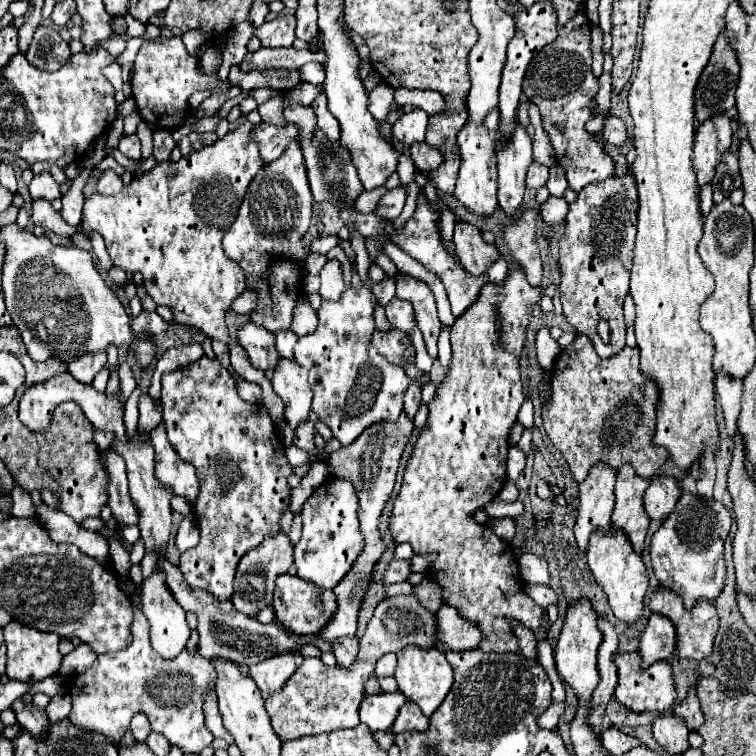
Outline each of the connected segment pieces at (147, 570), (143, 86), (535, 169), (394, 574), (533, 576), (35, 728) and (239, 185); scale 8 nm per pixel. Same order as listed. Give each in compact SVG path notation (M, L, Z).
M146 553L144 555L144 559L142 559L142 579L146 581L152 573L154 573L154 565L156 565L156 561L158 561L158 555L156 553Z
M182 37L168 39L146 39L136 55L134 61L134 77L132 77L132 93L136 97L136 107L142 119L148 125L154 125L156 129L172 129L176 125L182 125L188 117L188 97L196 91L214 91L224 93L230 91L228 81L220 81L218 75L204 75L198 59L192 57Z
M532 163L528 167L528 177L526 177L526 187L528 189L540 189L546 185L548 181L548 175L550 175L550 169L540 165L540 163Z
M394 559L386 571L386 583L402 583L408 579L410 575L410 561L404 561L404 559Z
M522 555L518 561L520 567L520 577L528 583L550 583L548 577L548 567L546 567L546 559L544 557L536 557L536 555Z
M16 699L12 709L22 727L28 727L32 735L44 735L44 727L48 727L48 717L44 709L38 709L32 701L24 701L24 699Z
M242 121L214 145L182 157L178 163L158 163L152 171L134 177L118 195L94 193L86 197L80 231L88 239L92 233L100 233L114 265L126 273L142 273L146 293L156 305L172 309L174 323L190 325L210 339L228 343L234 371L262 387L262 405L280 427L284 423L280 397L272 391L266 375L248 363L246 351L230 341L224 323L230 303L244 293L246 283L238 263L226 257L222 237L234 223L252 177L264 167L250 131L252 123Z

